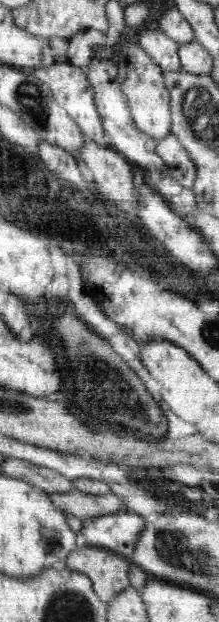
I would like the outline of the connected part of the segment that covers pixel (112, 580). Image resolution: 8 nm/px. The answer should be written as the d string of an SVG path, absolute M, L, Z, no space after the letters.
M95 546L76 547L66 556L70 571L84 573L91 580L93 589L103 603L109 603L124 589L130 587L126 557L110 556Z

